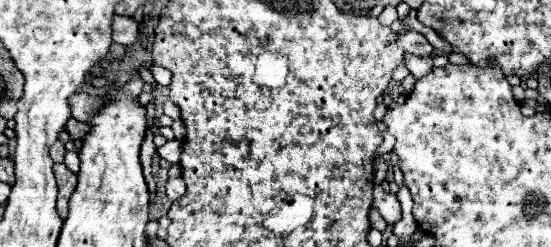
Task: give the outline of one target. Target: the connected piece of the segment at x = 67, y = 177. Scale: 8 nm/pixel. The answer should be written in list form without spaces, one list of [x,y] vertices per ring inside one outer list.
[[[64,163],[54,165],[54,175],[56,175],[56,181],[58,181],[58,189],[60,189],[58,191],[58,215],[62,219],[66,219],[66,215],[68,215],[68,199],[70,199],[72,191],[76,189],[78,177]]]

